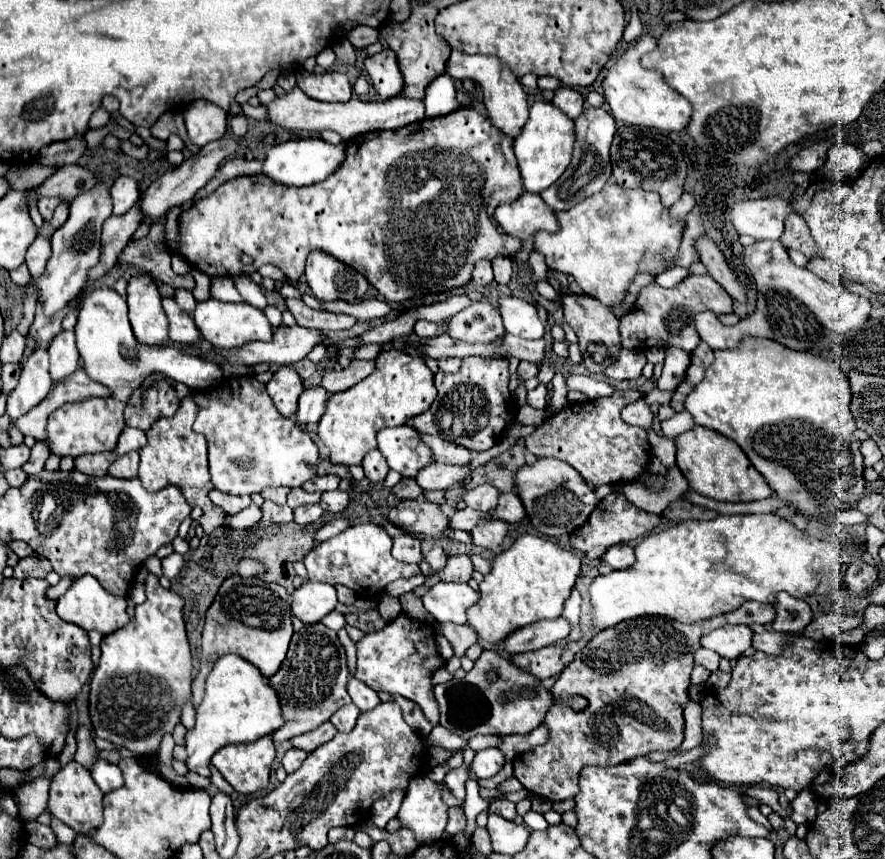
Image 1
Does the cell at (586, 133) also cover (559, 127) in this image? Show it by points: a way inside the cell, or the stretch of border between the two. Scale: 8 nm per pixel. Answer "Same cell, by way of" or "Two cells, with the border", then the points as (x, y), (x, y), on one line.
Two cells, with the border (539, 194), (547, 189), (547, 187), (553, 185), (571, 162), (576, 141), (574, 120)

